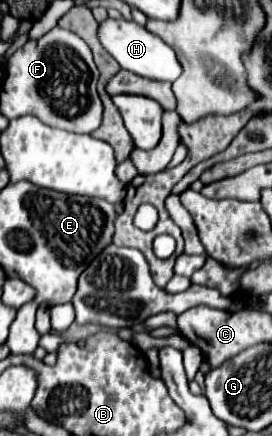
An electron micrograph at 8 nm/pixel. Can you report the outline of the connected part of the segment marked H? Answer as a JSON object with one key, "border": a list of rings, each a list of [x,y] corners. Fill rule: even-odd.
{"border":[[[105,20],[99,24],[99,38],[103,48],[119,62],[121,68],[149,78],[149,80],[161,80],[161,82],[175,82],[181,76],[181,62],[177,60],[177,54],[171,46],[167,46],[161,38],[151,34],[147,28],[139,26],[137,22],[127,20]]]}

